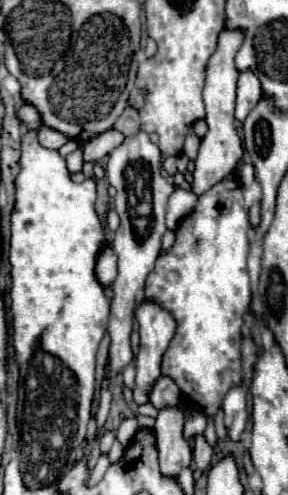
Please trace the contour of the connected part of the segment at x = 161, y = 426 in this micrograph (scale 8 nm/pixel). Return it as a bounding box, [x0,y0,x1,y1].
[154,407,192,477]

